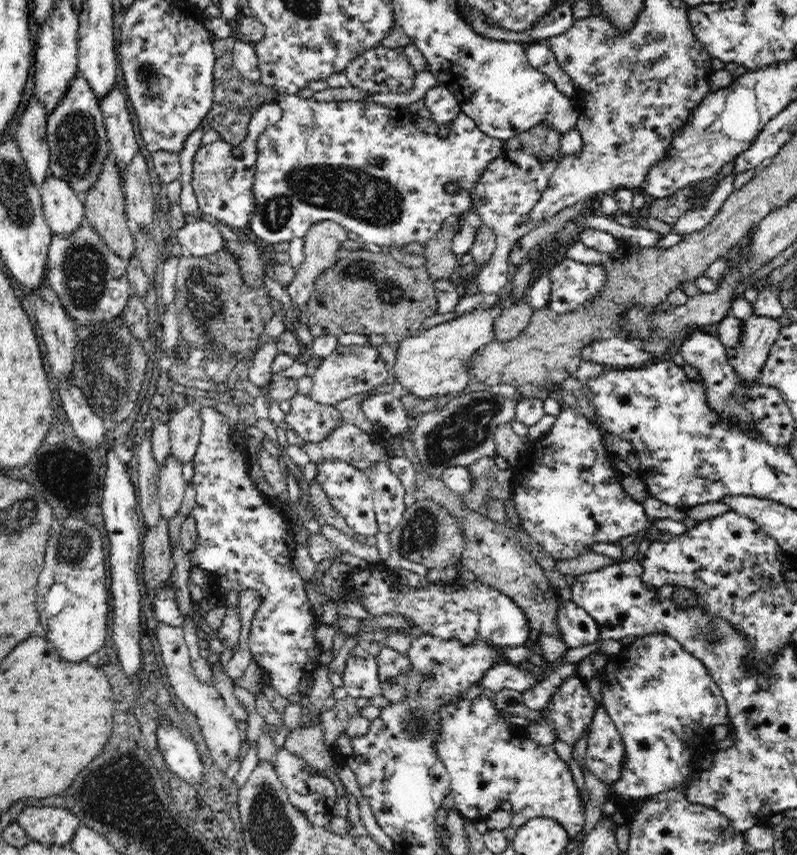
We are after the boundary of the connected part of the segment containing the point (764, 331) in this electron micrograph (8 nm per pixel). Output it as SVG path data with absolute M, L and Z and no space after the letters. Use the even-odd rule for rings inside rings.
M752 315L742 323L738 344L727 349L731 368L747 382L759 382L768 352L780 332L780 322L763 315Z

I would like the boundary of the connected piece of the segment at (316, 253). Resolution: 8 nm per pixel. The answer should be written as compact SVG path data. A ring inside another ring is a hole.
M332 220L318 222L302 238L304 241L304 262L295 271L292 282L286 288L292 300L292 305L297 308L297 312L305 312L306 305L311 301L316 277L325 270L332 268L338 262L342 255L342 242L346 239L348 239L348 232L340 224Z

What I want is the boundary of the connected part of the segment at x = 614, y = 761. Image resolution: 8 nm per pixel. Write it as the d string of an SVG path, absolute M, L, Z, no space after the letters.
M600 705L588 728L585 754L588 771L611 787L621 778L624 756L624 741L621 740L614 721Z

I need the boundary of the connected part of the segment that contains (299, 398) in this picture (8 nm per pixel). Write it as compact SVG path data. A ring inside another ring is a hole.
M298 393L289 402L291 409L286 414L286 424L304 441L324 441L330 432L344 423L335 407L318 404L309 395Z

